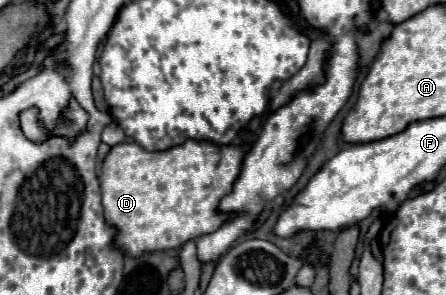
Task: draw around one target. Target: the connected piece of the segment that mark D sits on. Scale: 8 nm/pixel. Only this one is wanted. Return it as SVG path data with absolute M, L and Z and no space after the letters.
M186 140L184 144L178 144L176 148L168 148L164 152L148 152L136 142L124 142L110 148L108 158L104 160L100 170L100 188L106 220L120 230L116 244L124 252L140 256L144 252L180 248L188 240L196 240L218 230L230 218L228 214L218 210L218 204L228 192L232 192L248 150L248 144L218 146L210 140Z

